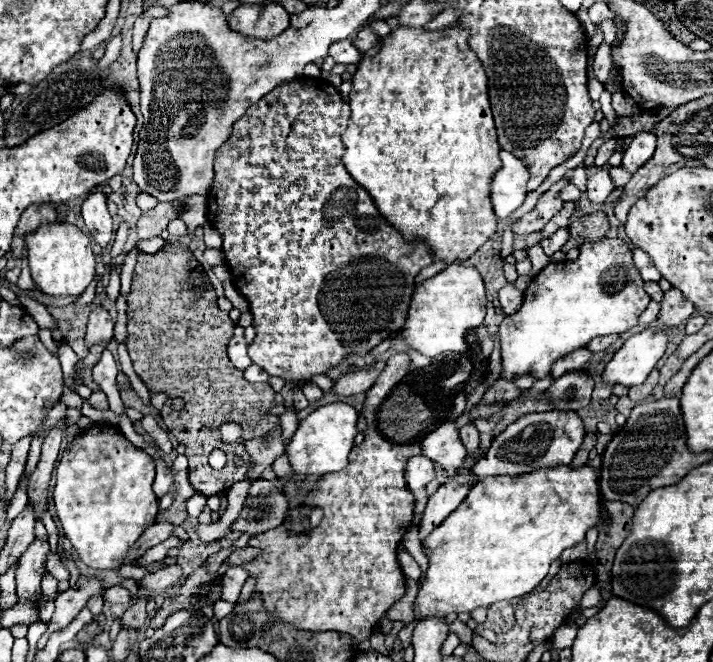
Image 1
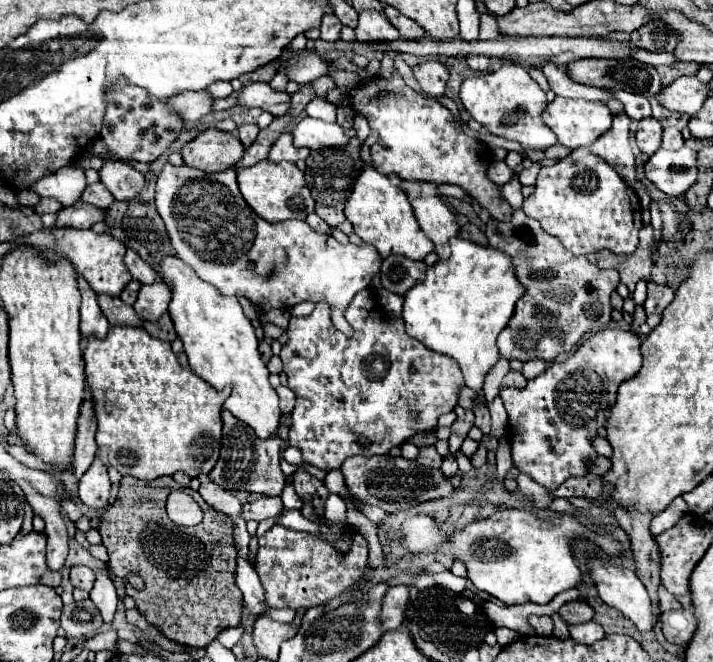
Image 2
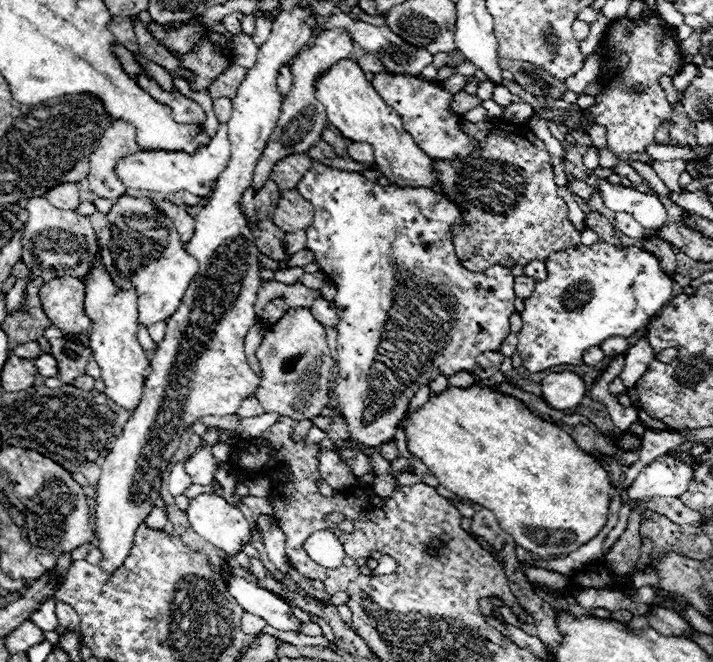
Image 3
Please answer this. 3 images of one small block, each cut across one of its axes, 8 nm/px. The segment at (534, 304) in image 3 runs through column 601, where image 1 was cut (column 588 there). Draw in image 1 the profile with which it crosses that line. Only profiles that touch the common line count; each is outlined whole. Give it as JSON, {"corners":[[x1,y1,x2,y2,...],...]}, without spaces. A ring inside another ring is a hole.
{"corners":[[602,238,597,242,586,242,580,248,578,260,548,264,540,274,534,276,530,286,524,292,522,308,516,314,510,314,498,326,500,338,500,356,502,370,500,378,514,382,518,376,528,374,536,380,548,378,550,368,556,360,584,348,596,336,622,334,638,324,638,316,648,306,650,298,644,292,644,280,640,272,632,266,632,250,620,238]]}

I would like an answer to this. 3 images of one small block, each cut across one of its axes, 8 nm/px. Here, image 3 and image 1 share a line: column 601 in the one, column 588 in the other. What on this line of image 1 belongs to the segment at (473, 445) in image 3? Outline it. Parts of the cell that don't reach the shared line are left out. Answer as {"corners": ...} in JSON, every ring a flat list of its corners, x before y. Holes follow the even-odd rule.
{"corners":[[588,464,578,468,540,468,520,476,492,476,478,480,466,500,428,536,428,540,424,540,424,546,430,550,430,566,426,582,418,590,416,606,420,612,416,618,472,612,480,606,492,606,528,594,544,580,550,564,558,560,562,550,584,542,586,532,604,520,602,502,596,470]]}

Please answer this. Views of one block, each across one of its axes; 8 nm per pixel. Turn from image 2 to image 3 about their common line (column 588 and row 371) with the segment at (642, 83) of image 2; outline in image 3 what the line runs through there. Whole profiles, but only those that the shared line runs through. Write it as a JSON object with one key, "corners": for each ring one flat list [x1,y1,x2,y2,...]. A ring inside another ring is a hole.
{"corners":[[54,338,50,340,50,354,54,354,56,362,58,362,58,378,64,384,72,384,78,376,86,374,86,364,92,356,90,348,76,344,68,338]]}

